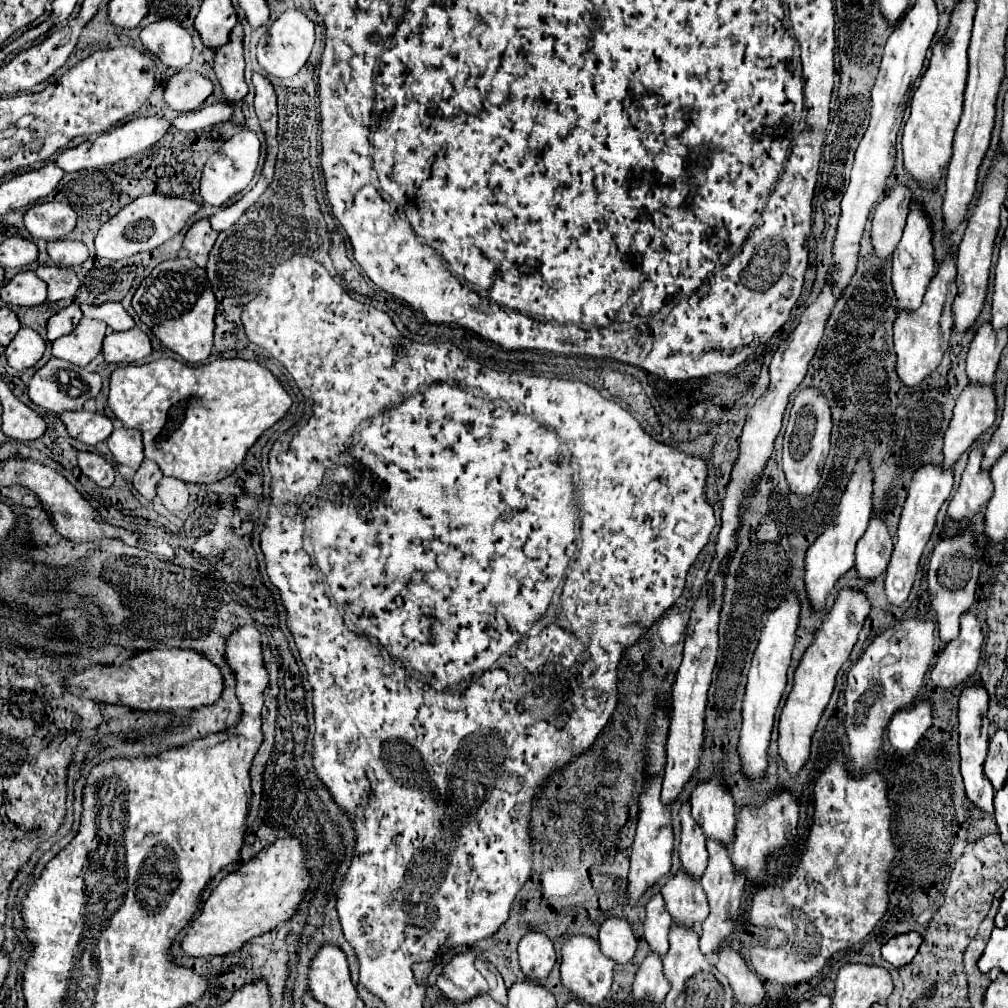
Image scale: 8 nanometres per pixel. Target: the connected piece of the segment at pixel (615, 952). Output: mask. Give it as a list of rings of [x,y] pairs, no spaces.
[[[608,919],[600,927],[600,949],[618,965],[628,965],[636,953],[636,937],[626,919]]]

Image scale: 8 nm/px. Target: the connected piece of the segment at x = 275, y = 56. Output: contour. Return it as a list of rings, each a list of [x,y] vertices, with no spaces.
[[[290,9],[290,11],[284,11],[268,27],[268,35],[258,43],[258,63],[266,73],[274,77],[280,77],[280,79],[292,77],[306,65],[312,45],[314,45],[314,23],[298,9]]]

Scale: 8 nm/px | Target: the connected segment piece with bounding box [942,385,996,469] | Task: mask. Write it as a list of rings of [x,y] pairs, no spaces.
[[[968,385],[956,401],[954,417],[944,435],[944,469],[954,469],[962,453],[966,453],[970,445],[994,425],[994,419],[994,389]]]

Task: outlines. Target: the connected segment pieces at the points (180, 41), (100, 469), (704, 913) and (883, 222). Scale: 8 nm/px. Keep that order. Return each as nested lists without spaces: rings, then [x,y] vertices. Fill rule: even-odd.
[[[162,19],[158,23],[146,25],[140,31],[142,47],[148,55],[162,61],[170,69],[184,69],[192,59],[192,37],[174,19]]]
[[[78,453],[78,467],[86,477],[90,477],[100,487],[110,487],[114,483],[114,467],[96,453]]]
[[[682,871],[662,887],[662,897],[674,925],[684,929],[698,929],[708,917],[708,901],[704,897],[704,889],[700,889],[696,881],[688,881]]]
[[[894,185],[886,199],[878,203],[872,219],[872,245],[880,261],[888,261],[902,237],[910,211],[910,191],[904,185]]]

